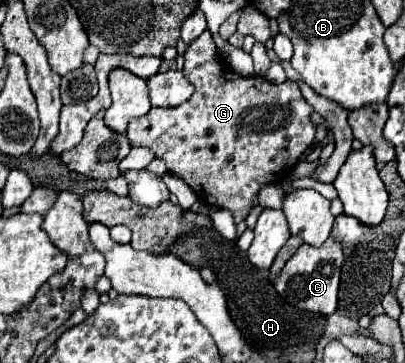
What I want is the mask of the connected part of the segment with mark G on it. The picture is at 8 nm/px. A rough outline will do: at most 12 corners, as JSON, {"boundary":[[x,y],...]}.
{"boundary":[[208,29],[186,103],[128,123],[240,223],[316,125],[294,81],[240,77]]}

